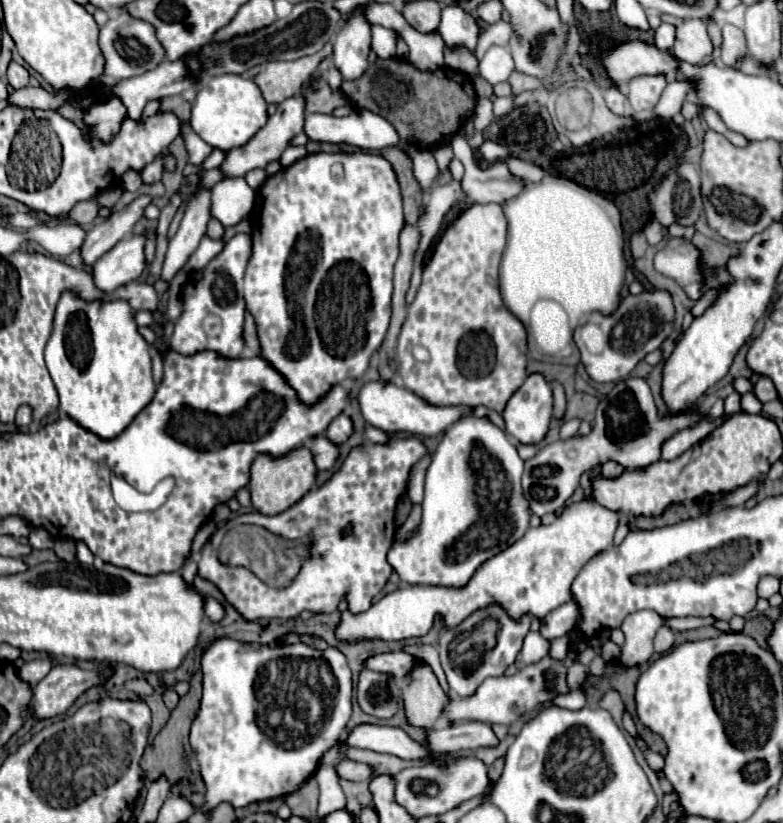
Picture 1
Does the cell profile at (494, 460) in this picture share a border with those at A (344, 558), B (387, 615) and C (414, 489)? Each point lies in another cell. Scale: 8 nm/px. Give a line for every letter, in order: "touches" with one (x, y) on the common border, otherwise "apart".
A: touches (387, 557)
B: touches (473, 573)
C: touches (424, 479)

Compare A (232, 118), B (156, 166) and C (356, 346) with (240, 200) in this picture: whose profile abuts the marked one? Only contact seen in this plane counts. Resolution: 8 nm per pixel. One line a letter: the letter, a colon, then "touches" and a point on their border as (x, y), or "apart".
A: apart
B: apart
C: touches (254, 203)

